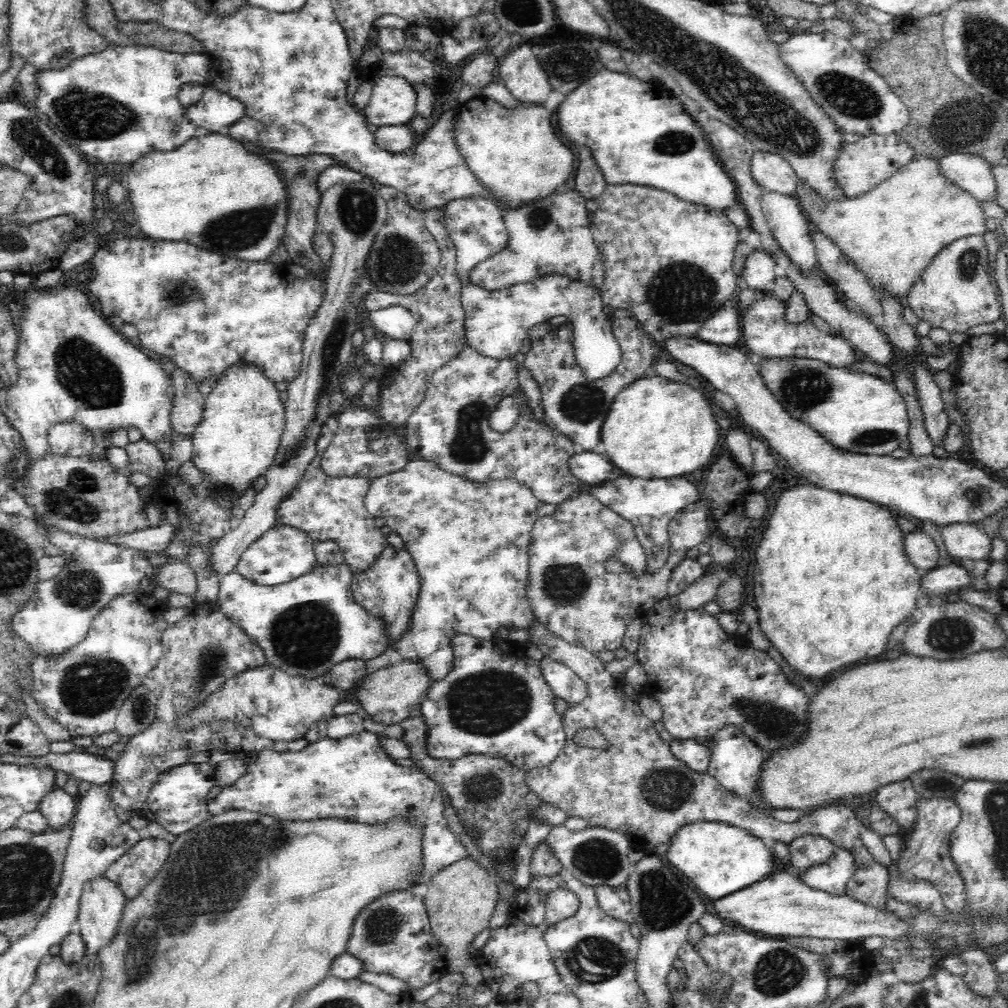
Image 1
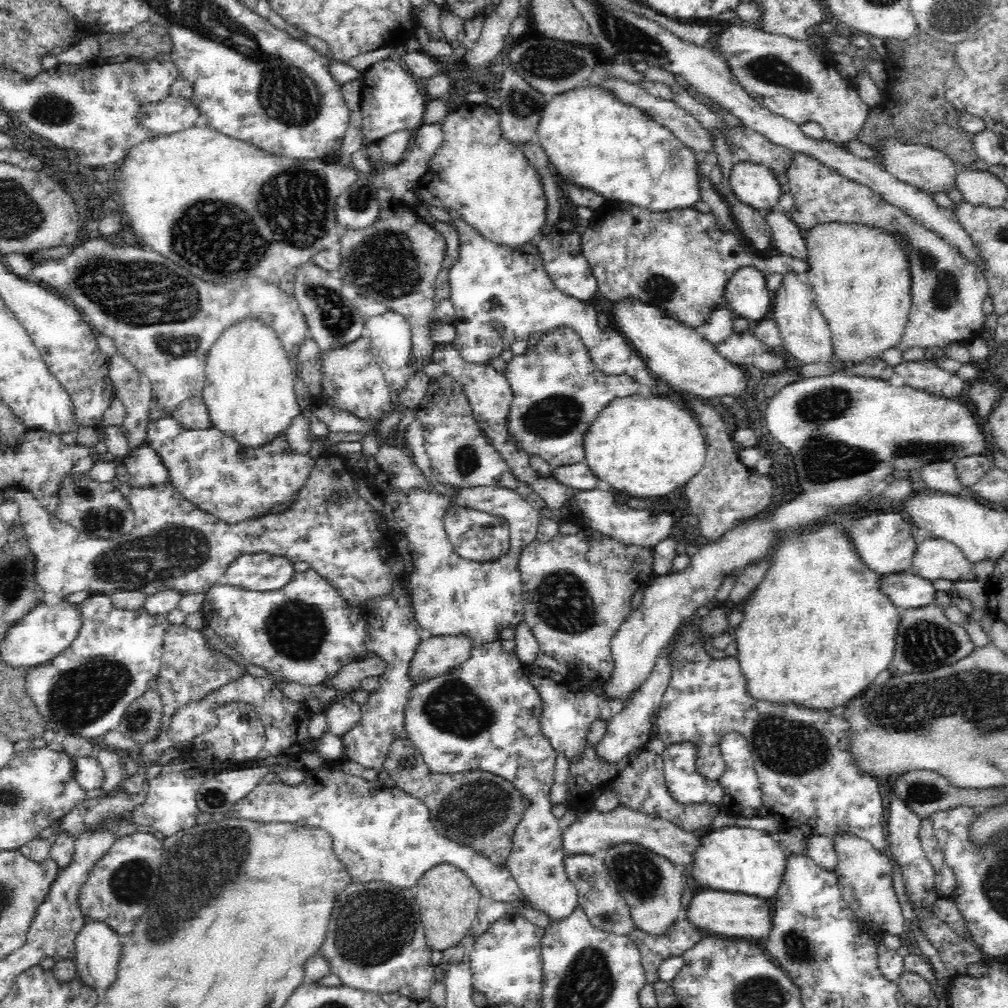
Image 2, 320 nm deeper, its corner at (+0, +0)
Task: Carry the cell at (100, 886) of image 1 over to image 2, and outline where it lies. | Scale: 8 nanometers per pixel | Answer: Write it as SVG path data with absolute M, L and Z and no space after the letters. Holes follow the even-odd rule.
M97 918L85 920L80 932L75 938L75 964L78 968L78 977L92 987L98 987L102 992L115 979L118 974L118 962L122 954L125 938L117 934L109 924Z

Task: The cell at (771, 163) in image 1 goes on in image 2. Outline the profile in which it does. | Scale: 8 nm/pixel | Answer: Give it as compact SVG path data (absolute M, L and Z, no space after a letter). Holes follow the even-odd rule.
M734 163L729 177L740 200L763 211L774 208L785 192L776 174L763 164Z

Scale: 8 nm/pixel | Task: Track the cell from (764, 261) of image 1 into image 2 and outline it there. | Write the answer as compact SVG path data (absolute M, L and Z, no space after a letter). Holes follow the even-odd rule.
M756 266L740 267L728 281L724 292L724 301L737 316L746 318L750 323L769 316L772 309L772 296L766 288L766 274Z

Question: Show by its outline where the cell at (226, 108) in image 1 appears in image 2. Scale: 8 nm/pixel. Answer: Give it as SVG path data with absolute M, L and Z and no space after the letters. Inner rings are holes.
M168 96L162 102L144 104L138 110L138 119L148 129L160 135L169 135L196 126L200 109L190 101L179 96Z

